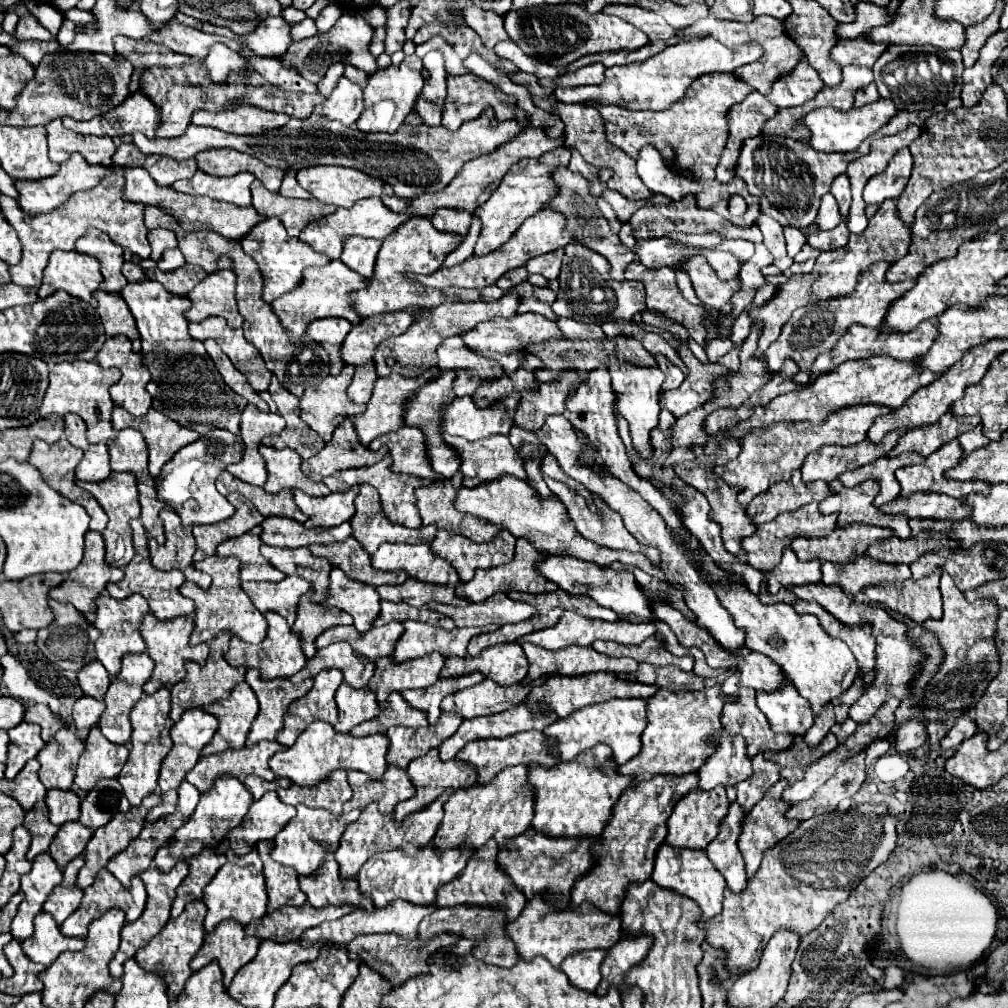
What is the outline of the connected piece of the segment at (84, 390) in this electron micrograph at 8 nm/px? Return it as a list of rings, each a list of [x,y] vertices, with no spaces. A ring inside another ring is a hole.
[[[75,360],[75,362],[61,362],[55,364],[51,374],[49,374],[49,388],[41,406],[41,416],[47,414],[57,414],[65,416],[69,412],[79,414],[85,424],[87,424],[87,440],[91,444],[99,442],[109,442],[115,438],[115,430],[111,426],[111,410],[113,410],[113,400],[109,396],[109,386],[119,382],[121,372],[117,368],[103,370],[97,362],[85,362],[85,360]]]

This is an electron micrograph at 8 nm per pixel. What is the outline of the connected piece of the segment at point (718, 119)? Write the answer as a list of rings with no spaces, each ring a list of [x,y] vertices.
[[[717,72],[709,76],[699,76],[689,86],[689,92],[685,92],[683,100],[677,100],[671,108],[661,112],[651,112],[651,110],[633,112],[617,104],[595,104],[595,102],[587,104],[595,106],[601,112],[607,130],[607,140],[613,142],[617,148],[621,148],[631,158],[637,158],[637,152],[645,144],[653,144],[661,152],[663,160],[671,162],[675,158],[677,162],[675,172],[681,170],[683,176],[695,180],[707,180],[715,178],[715,168],[719,164],[721,150],[725,148],[725,142],[729,138],[729,124],[727,124],[729,108],[741,104],[751,92],[753,88],[733,72],[723,72],[723,74]]]

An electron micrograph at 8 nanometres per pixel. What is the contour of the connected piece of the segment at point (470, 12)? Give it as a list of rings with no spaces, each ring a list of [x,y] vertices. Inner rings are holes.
[[[467,4],[467,8],[463,10],[463,18],[481,36],[487,48],[493,48],[497,42],[509,38],[503,28],[503,18],[493,12],[481,10],[475,4]]]

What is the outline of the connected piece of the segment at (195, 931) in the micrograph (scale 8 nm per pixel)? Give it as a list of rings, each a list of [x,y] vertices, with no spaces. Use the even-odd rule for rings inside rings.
[[[195,900],[195,902],[189,902],[185,906],[185,910],[177,916],[177,918],[171,918],[163,930],[143,948],[137,950],[135,958],[137,962],[145,968],[145,970],[151,970],[151,972],[157,972],[161,976],[173,976],[173,980],[169,982],[169,994],[171,996],[177,996],[181,994],[181,988],[185,986],[187,978],[193,974],[193,970],[189,968],[189,962],[193,960],[193,956],[197,954],[197,950],[201,948],[201,942],[205,938],[205,928],[203,928],[203,918],[205,918],[205,902],[203,900]]]

